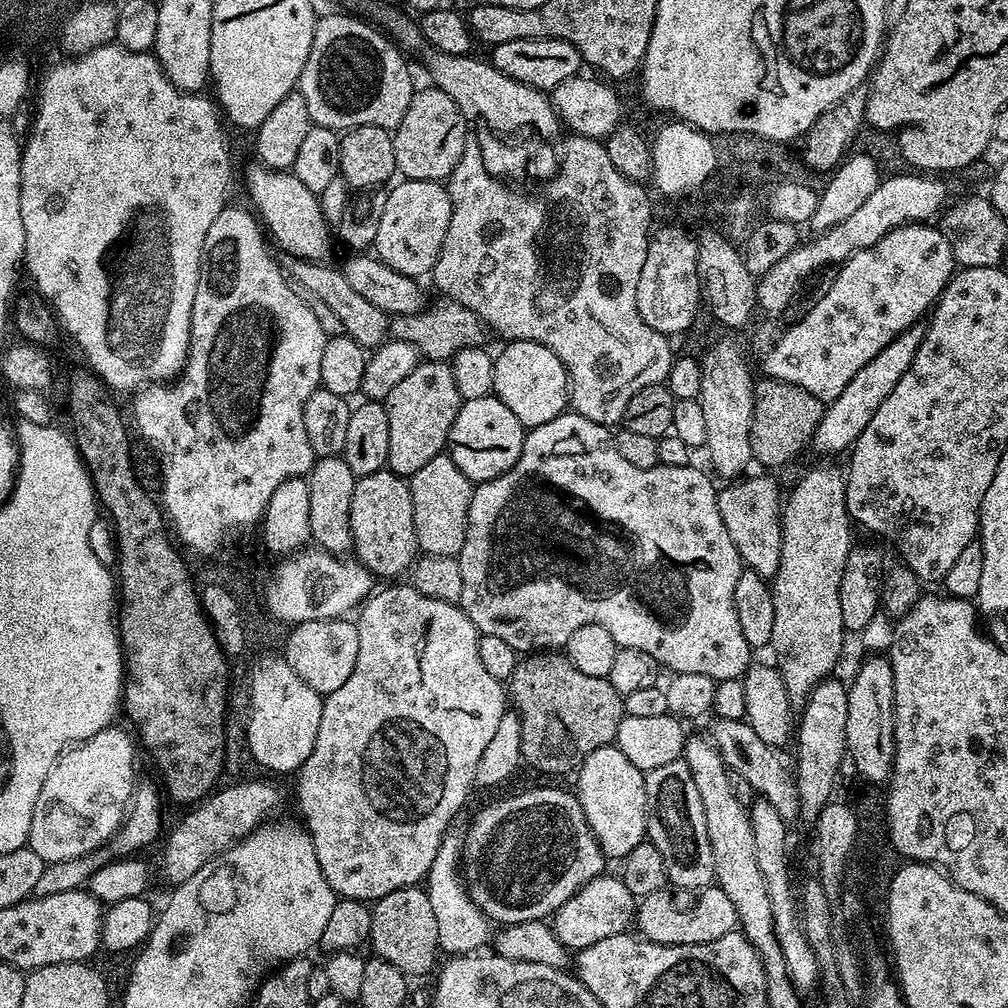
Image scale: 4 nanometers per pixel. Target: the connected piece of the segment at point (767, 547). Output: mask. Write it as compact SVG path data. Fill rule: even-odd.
M749 475L739 482L729 483L732 484L729 488L721 487L717 491L716 501L722 522L726 522L730 542L734 542L740 555L741 565L749 572L771 578L775 576L782 558L782 492L780 496L779 486L768 477L771 475L760 475L764 476Z

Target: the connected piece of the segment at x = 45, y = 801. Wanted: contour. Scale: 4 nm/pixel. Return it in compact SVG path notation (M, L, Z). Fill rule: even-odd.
M117 726L104 728L89 740L69 747L56 759L42 790L38 790L38 802L34 802L34 818L30 818L30 834L27 847L44 860L45 865L66 862L74 858L99 852L120 831L134 800L136 776L136 748L132 740Z

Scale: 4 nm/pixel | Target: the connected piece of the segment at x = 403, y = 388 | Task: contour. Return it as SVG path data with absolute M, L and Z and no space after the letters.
M424 360L414 370L410 370L410 374L406 374L406 378L402 378L402 382L390 390L384 404L390 424L387 467L398 476L410 478L422 470L430 458L441 455L448 443L450 426L454 426L454 418L458 418L461 403L460 391L447 363Z

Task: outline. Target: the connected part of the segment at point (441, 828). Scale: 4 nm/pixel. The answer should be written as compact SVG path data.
M404 582L393 588L384 588L381 592L380 589L373 591L360 605L358 615L360 617L354 620L358 630L358 662L354 662L354 670L350 678L346 678L346 683L339 690L334 690L334 694L323 697L322 722L318 722L318 738L314 738L314 750L310 750L310 758L306 758L294 779L296 804L300 807L299 819L312 837L314 854L318 854L318 866L322 866L326 882L330 882L337 897L375 902L394 890L419 885L427 877L434 862L434 854L438 854L438 846L450 830L451 824L448 823L467 802L468 795L474 792L478 762L482 760L486 745L493 740L498 722L502 722L502 714L506 711L506 688L501 681L491 676L486 666L482 666L482 658L478 658L481 635L459 604L426 598L426 594L412 587L411 583Z

